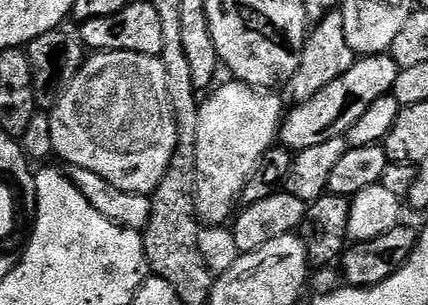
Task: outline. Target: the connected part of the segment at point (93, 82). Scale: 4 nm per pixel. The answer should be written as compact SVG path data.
M100 50L92 53L77 76L73 76L49 117L51 149L64 158L67 166L89 168L89 172L97 172L97 176L109 180L113 188L121 188L121 192L150 196L154 194L157 184L161 184L175 151L177 131L169 92L165 92L165 68L158 58L141 56L137 52Z

